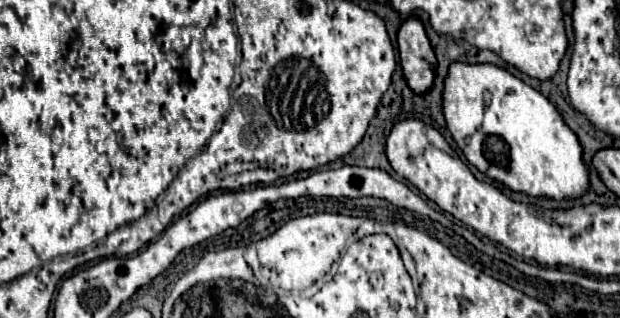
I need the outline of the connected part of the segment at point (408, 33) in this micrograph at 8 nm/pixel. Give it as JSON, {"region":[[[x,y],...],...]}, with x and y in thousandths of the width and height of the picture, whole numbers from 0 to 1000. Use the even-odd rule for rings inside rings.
{"region":[[[658,53],[642,97],[642,167],[652,242],[668,292],[687,292],[700,255],[703,173],[677,53]]]}

